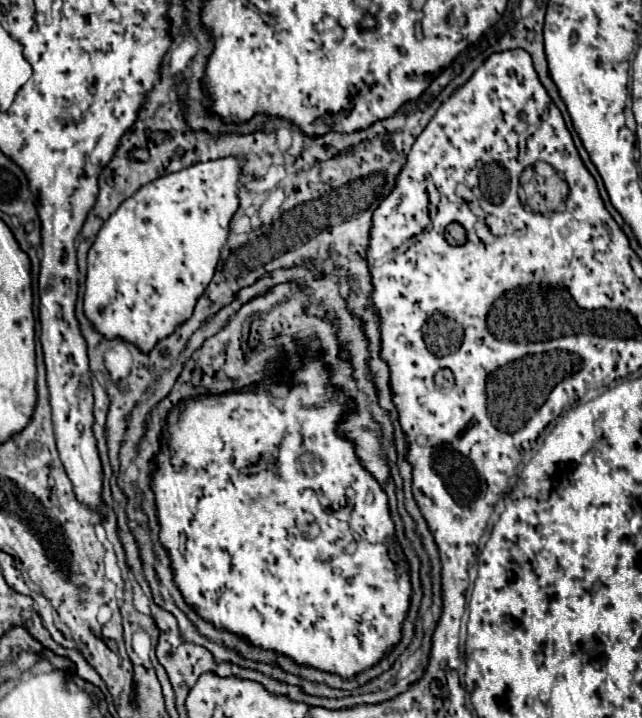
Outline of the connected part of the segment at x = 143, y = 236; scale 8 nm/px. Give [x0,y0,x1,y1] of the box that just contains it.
[84,157,240,353]

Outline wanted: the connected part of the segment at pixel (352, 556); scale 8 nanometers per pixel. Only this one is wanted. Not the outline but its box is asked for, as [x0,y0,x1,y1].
[152,351,410,679]

